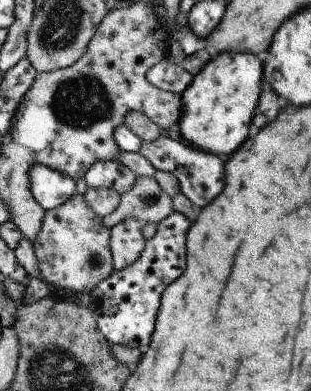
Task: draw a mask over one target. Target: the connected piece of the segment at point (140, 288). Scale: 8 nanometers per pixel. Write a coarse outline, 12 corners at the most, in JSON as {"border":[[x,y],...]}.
{"border":[[174,210],[133,264],[91,290],[111,345],[147,352],[161,294],[185,272]]}

